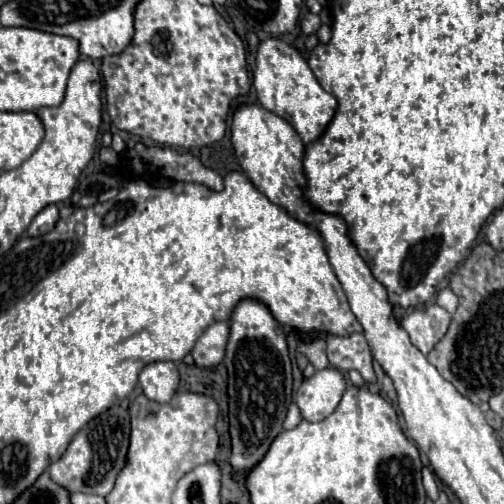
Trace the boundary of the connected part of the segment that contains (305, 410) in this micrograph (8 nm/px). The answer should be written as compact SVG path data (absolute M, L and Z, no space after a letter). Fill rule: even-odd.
M336 368L318 370L312 378L302 382L296 392L296 406L308 422L320 422L334 412L346 390L346 378Z

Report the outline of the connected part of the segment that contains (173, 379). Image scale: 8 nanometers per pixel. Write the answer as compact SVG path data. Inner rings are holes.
M152 362L140 372L142 392L156 402L168 402L176 392L180 374L174 362Z

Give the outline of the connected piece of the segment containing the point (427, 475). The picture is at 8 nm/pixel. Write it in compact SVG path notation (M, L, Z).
M424 466L424 470L422 470L422 476L424 476L424 488L426 488L426 494L428 494L428 498L432 498L432 500L436 502L436 498L438 498L438 486L436 486L436 480L434 480L434 474L432 474L432 470Z

